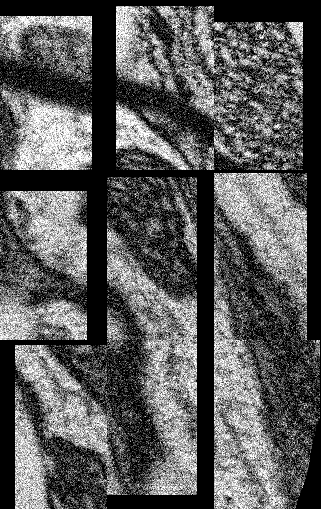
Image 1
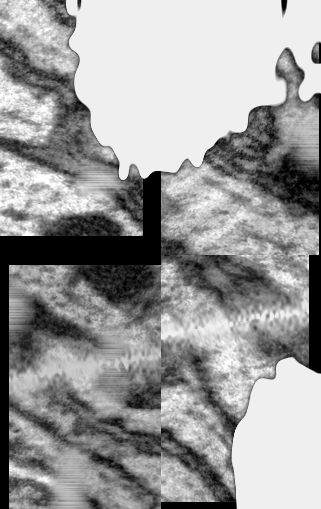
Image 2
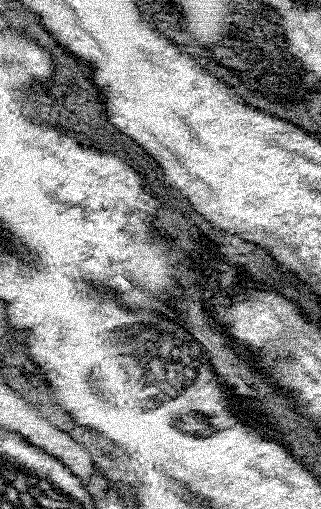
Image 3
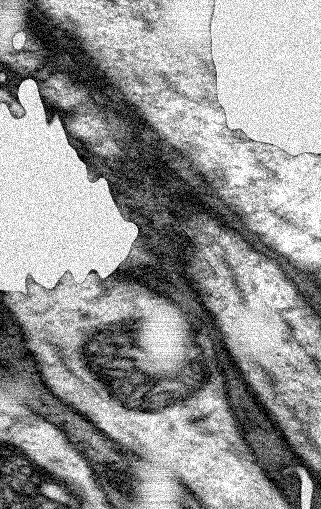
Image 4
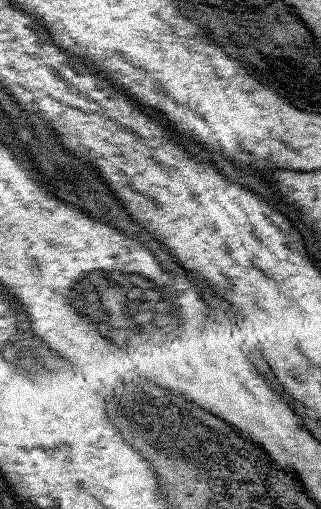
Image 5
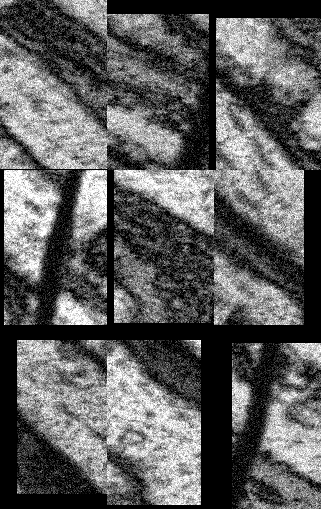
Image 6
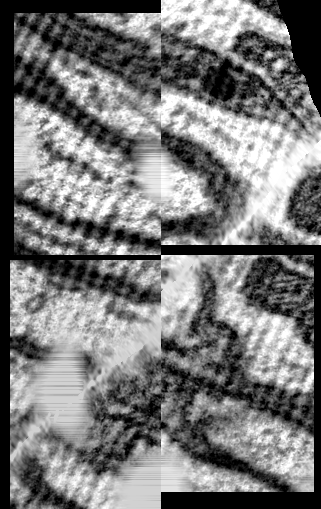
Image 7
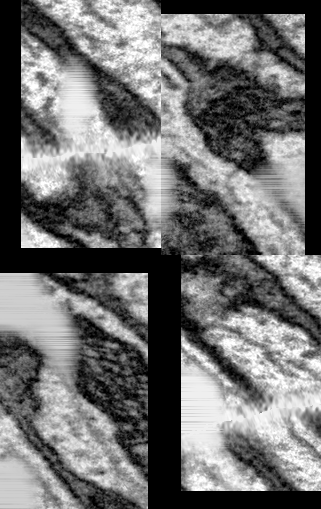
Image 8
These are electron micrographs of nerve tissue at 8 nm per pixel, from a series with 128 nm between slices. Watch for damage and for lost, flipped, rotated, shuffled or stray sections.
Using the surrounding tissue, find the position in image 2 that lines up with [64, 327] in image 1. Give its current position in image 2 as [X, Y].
[132, 378]

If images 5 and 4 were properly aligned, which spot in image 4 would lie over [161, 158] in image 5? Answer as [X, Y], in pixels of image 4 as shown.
[191, 188]

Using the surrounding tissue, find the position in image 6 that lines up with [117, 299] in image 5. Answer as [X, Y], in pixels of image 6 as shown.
[220, 309]

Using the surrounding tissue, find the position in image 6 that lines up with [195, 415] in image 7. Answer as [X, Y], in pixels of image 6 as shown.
[181, 261]

